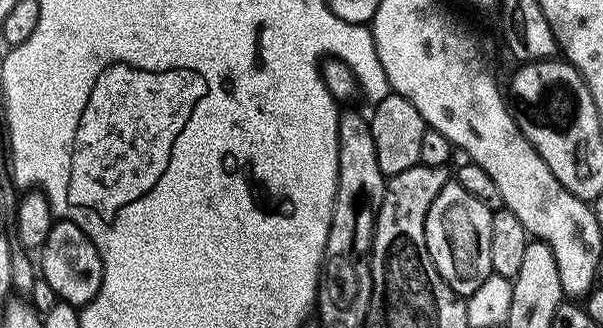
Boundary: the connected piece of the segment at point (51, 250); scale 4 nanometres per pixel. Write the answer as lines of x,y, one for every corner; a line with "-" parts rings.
69,219
53,222
44,246
38,251
38,271
50,284
50,289
54,289
59,302
81,309
87,308
87,303
88,306
95,304
96,294
100,292
104,280
98,249
94,249
90,237
86,237
86,233
82,233
82,229
78,229
78,225
74,225

